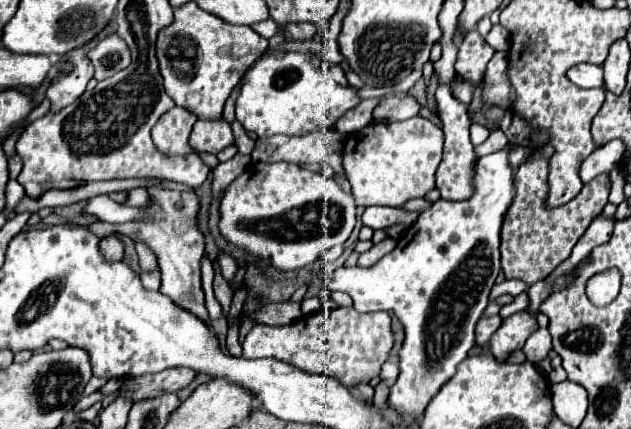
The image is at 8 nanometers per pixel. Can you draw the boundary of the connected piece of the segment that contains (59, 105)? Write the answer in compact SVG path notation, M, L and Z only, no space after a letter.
M91 40L91 44L87 48L79 48L79 52L69 52L67 56L61 56L61 58L69 58L75 68L71 74L51 82L51 86L47 90L47 98L51 102L49 112L55 114L55 112L63 110L65 106L73 104L85 92L87 82L93 78L93 68L91 68L91 62L85 58L85 52L89 48L93 48L97 42L99 40Z

